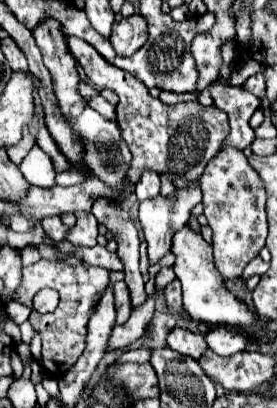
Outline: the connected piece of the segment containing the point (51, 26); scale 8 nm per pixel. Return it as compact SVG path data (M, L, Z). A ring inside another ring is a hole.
M43 20L43 24L33 28L33 36L37 46L41 48L43 54L43 62L49 68L53 82L55 82L55 94L61 106L63 116L75 126L75 134L79 134L85 142L85 156L83 162L85 166L105 184L109 186L117 186L121 188L125 174L127 174L127 166L131 162L131 154L127 144L121 140L119 134L119 126L117 122L107 122L101 114L97 114L95 110L91 110L87 106L87 102L77 94L77 84L79 84L79 74L75 70L75 58L71 58L71 52L67 52L67 36L61 30L61 24L57 20Z

